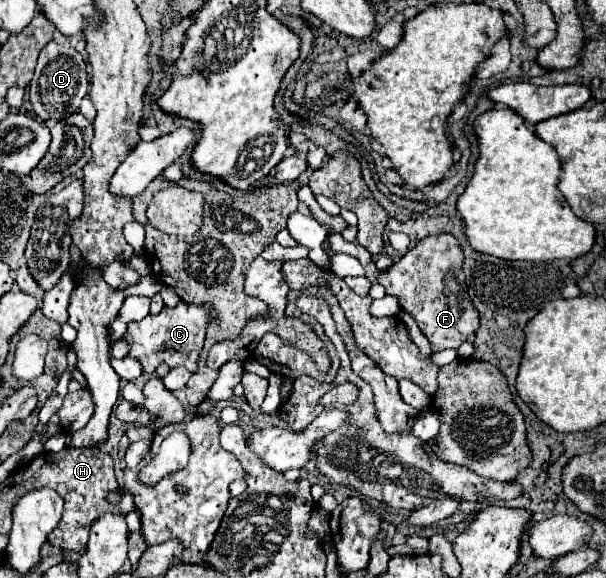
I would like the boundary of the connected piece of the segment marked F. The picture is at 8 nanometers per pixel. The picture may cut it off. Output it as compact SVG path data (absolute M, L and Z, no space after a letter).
M429 235L417 241L387 273L379 277L387 295L397 295L403 311L409 311L433 345L433 351L457 349L479 329L479 311L473 307L463 275L463 249L457 237Z

